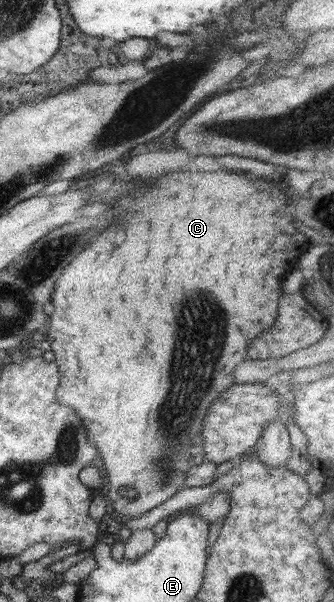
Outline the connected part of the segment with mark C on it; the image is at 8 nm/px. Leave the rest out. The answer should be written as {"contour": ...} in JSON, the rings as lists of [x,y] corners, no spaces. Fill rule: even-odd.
{"contour":[[[224,169],[216,174],[206,174],[198,180],[198,176],[190,170],[176,172],[174,176],[164,176],[168,182],[150,182],[148,192],[134,194],[134,196],[122,196],[120,202],[114,204],[116,210],[122,214],[112,220],[110,230],[106,228],[98,238],[94,238],[84,252],[80,252],[62,272],[62,276],[55,280],[52,304],[56,308],[56,316],[50,316],[48,325],[44,329],[45,338],[51,344],[55,361],[60,370],[60,384],[57,388],[56,401],[66,406],[72,406],[78,416],[82,418],[86,427],[86,437],[90,443],[96,445],[99,458],[96,461],[102,468],[106,479],[103,495],[108,499],[110,508],[123,520],[138,518],[152,510],[156,506],[172,498],[176,492],[185,488],[185,473],[194,465],[191,450],[203,442],[202,425],[208,413],[208,407],[216,401],[216,398],[230,389],[236,383],[234,369],[238,363],[248,358],[248,342],[260,337],[264,331],[268,331],[277,321],[279,316],[279,300],[281,297],[281,284],[288,273],[297,268],[299,257],[306,252],[310,244],[305,235],[300,233],[294,223],[294,213],[289,206],[290,197],[283,192],[283,183],[277,183],[273,179],[260,178],[252,182],[246,178],[252,176],[244,171],[232,171]],[[244,210],[242,218],[248,220],[248,228],[254,230],[254,234],[244,236],[226,236],[224,226],[228,220],[240,218],[240,212]]]}

